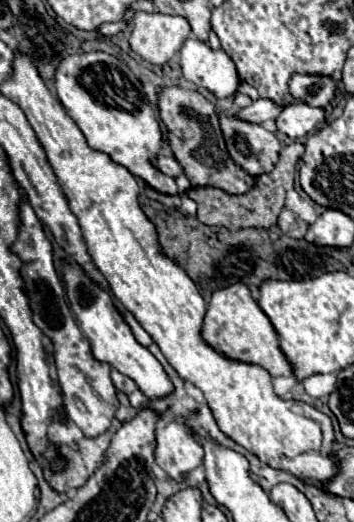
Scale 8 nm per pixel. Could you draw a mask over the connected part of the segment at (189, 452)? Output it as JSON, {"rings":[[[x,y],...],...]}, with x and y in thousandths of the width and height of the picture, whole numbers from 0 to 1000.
{"rings":[[[477,807],[444,822],[444,891],[494,921],[545,902],[573,883],[573,856],[517,807]]]}

